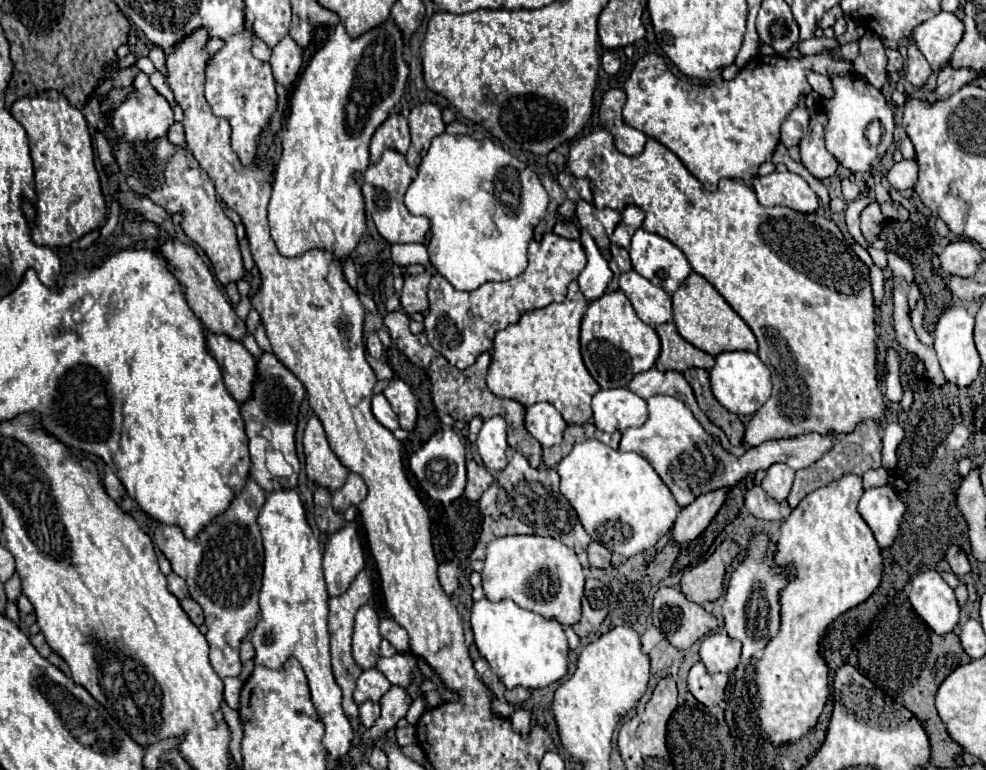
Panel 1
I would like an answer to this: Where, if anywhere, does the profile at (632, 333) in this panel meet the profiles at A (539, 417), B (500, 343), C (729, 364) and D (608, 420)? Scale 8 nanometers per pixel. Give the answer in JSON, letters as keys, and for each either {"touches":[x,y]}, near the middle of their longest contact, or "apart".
{"A":"apart","B":{"touches":[581,352]},"C":"apart","D":{"touches":[614,387]}}

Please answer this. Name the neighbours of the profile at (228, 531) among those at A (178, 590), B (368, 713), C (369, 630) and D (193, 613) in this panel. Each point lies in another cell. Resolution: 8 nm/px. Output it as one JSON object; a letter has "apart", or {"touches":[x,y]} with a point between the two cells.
{"A":{"touches":[183,579]},"B":"apart","C":"apart","D":{"touches":[199,605]}}

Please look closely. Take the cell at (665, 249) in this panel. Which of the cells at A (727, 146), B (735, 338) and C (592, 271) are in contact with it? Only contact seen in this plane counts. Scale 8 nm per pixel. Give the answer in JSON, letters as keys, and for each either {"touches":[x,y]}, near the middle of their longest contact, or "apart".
{"A":"apart","B":{"touches":[681,282]},"C":"apart"}

